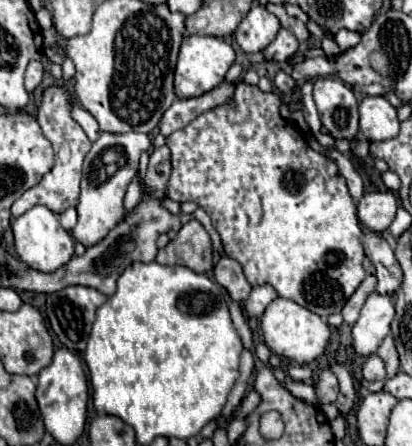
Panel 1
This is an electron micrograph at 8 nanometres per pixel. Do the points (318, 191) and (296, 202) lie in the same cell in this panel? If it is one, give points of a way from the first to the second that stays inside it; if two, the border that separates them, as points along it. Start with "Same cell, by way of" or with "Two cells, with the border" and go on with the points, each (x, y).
Same cell, by way of (307, 191)

